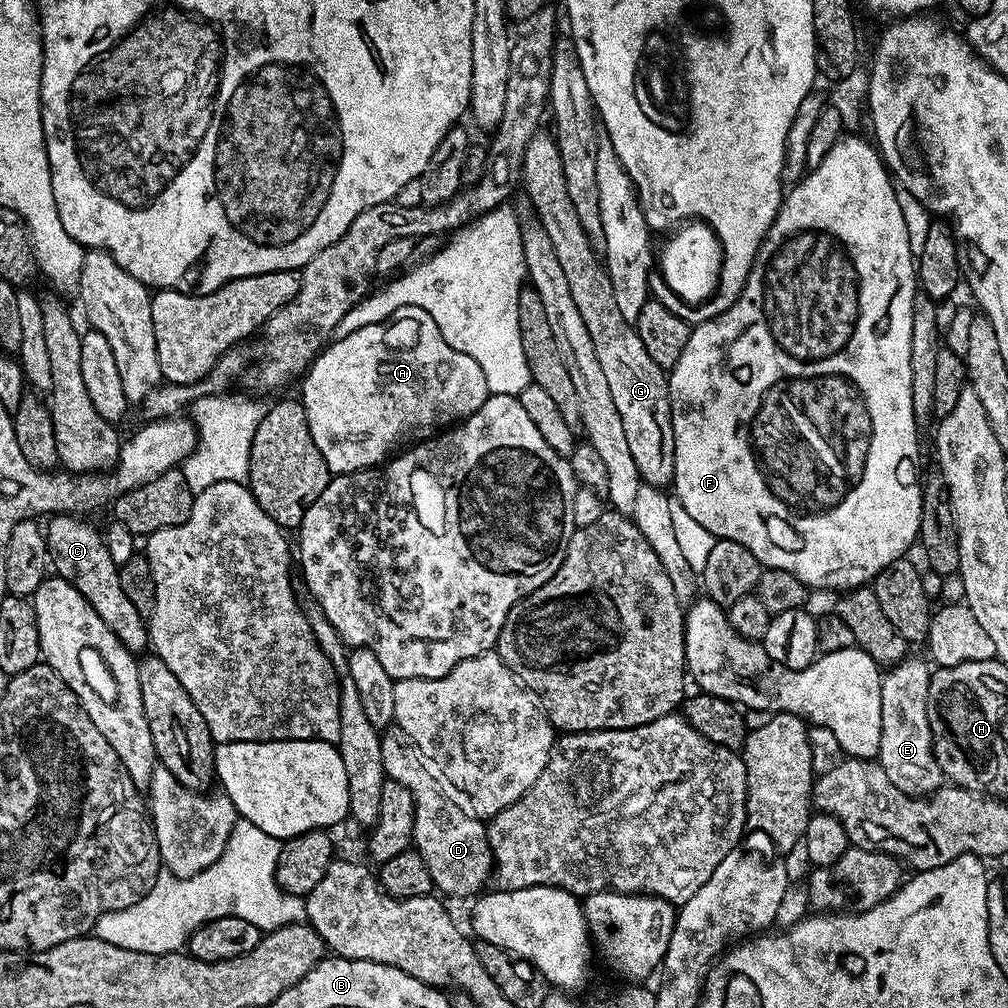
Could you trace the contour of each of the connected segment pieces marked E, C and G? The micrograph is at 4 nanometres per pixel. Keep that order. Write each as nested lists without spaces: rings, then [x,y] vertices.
[[[905,658],[899,664],[893,664],[883,673],[880,681],[882,698],[882,742],[878,762],[886,770],[886,778],[898,786],[907,796],[931,797],[937,788],[945,783],[944,771],[938,766],[936,755],[932,752],[932,731],[928,721],[928,681],[930,664],[927,659],[912,660]]]
[[[56,514],[49,520],[52,521],[46,524],[46,539],[55,575],[76,587],[78,594],[82,594],[82,598],[90,602],[94,614],[98,614],[98,618],[102,618],[102,622],[106,622],[106,626],[114,630],[122,646],[126,646],[133,654],[143,653],[143,648],[147,649],[150,644],[146,618],[138,614],[130,598],[126,598],[120,581],[120,569],[114,558],[110,558],[110,550],[106,550],[101,529],[87,524],[84,521],[87,519],[76,514]]]
[[[547,131],[536,132],[526,146],[522,173],[524,190],[528,194],[526,200],[542,222],[550,242],[554,242],[554,254],[558,254],[558,263],[566,274],[570,294],[594,342],[598,363],[606,374],[614,406],[618,406],[622,426],[626,429],[626,442],[630,446],[630,455],[634,457],[634,466],[638,466],[641,481],[664,490],[674,480],[674,430],[672,407],[668,401],[668,378],[665,369],[658,367],[654,358],[646,354],[646,346],[642,346],[642,338],[638,338],[634,325],[626,322],[618,311],[605,261],[593,248],[592,240],[586,238],[582,222],[578,222],[578,213],[566,190],[566,174],[562,174],[562,158],[558,154],[555,135]]]

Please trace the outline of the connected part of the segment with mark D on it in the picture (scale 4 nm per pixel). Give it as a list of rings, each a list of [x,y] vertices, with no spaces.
[[[395,726],[385,727],[382,740],[387,745],[384,749],[384,770],[387,779],[399,780],[401,784],[405,784],[414,798],[412,844],[426,862],[433,885],[437,889],[441,888],[445,897],[475,897],[485,887],[483,884],[487,880],[489,883],[494,872],[485,821],[475,820],[457,801],[460,799],[457,789],[451,787],[439,772],[430,770],[423,759],[412,755],[413,757],[406,757],[400,764],[400,748],[396,744],[408,740],[406,730]]]

